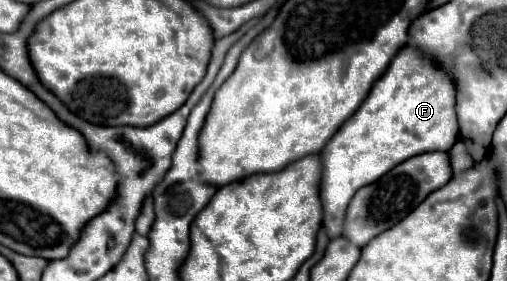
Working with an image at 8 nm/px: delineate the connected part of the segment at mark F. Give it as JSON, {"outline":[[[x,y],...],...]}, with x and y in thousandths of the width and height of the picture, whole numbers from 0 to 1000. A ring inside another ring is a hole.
{"outline":[[[795,167],[767,224],[767,246],[736,295],[728,345],[629,537],[637,730],[637,815],[649,851],[673,836],[680,744],[696,687],[744,644],[791,573],[822,544],[886,537],[901,502],[897,310],[890,274],[834,210],[815,167]]]}

